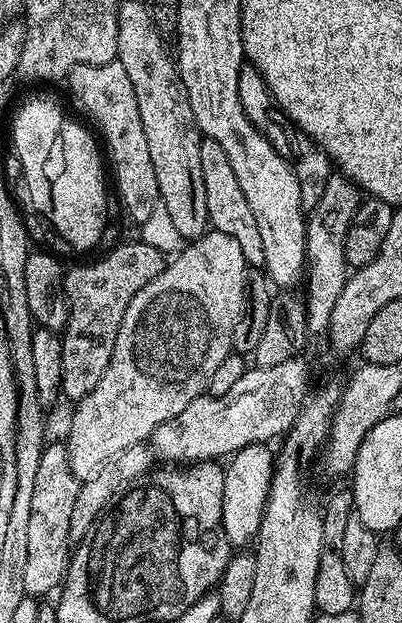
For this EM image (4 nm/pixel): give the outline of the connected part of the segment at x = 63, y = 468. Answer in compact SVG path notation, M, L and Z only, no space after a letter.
M50 441L39 460L35 488L31 495L31 520L27 527L27 565L23 568L23 588L29 596L49 596L64 583L71 561L71 512L81 483L71 472L69 454L60 441Z

